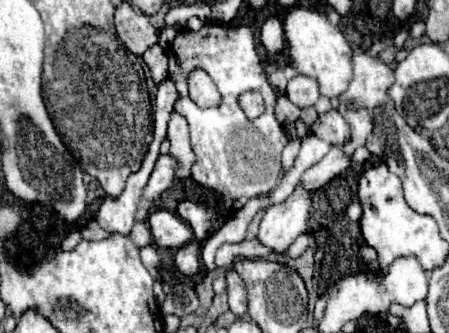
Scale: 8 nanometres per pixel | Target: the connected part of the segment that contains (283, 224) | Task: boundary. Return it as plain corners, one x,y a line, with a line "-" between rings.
296,185
294,193
284,203
266,209
258,229
258,239
276,253
284,253
292,241
308,229
312,197
312,191

